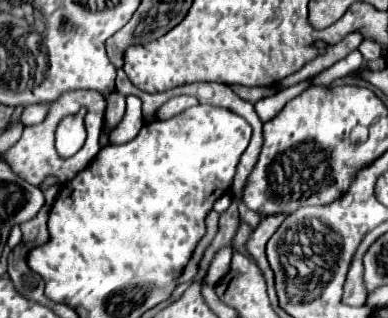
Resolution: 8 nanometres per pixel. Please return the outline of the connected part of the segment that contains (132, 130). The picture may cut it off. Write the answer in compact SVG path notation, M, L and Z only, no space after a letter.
M129 95L126 98L126 111L121 123L110 133L111 144L123 144L134 139L143 127L142 102L139 97Z

